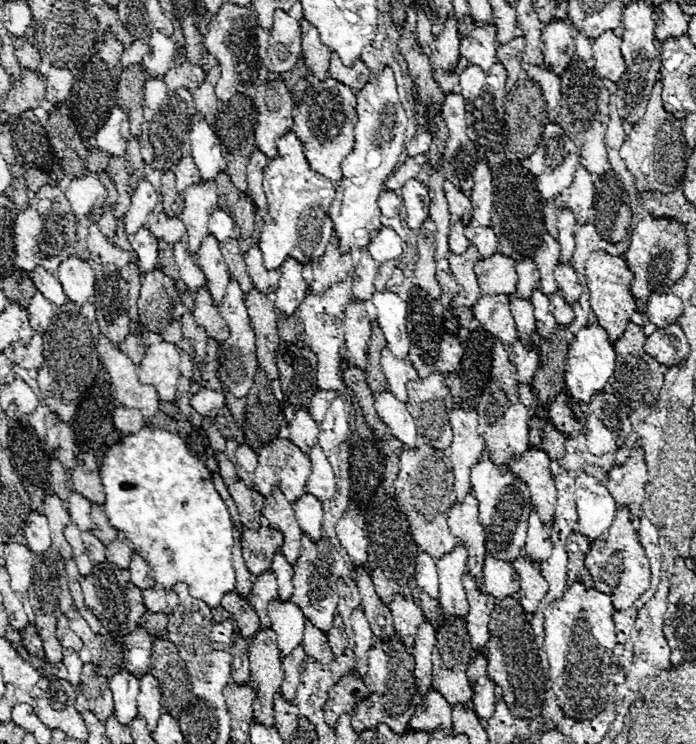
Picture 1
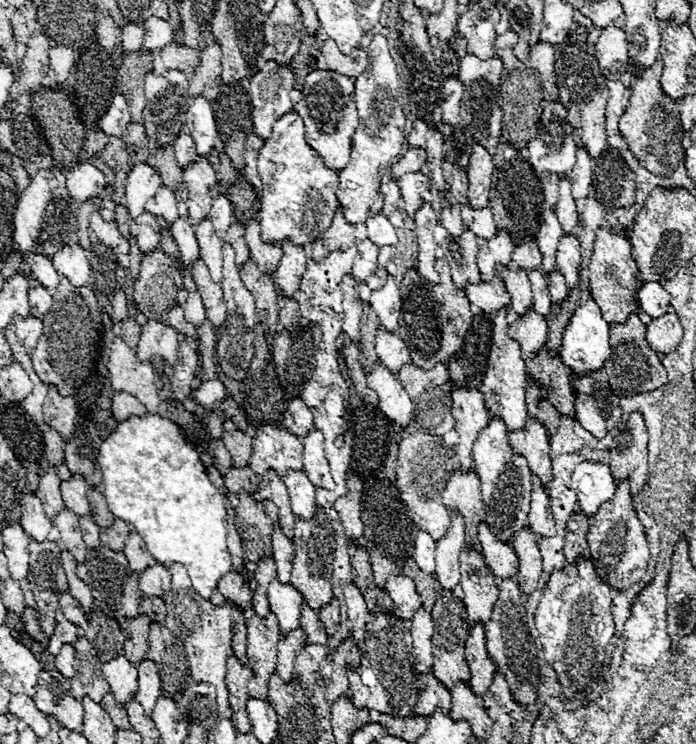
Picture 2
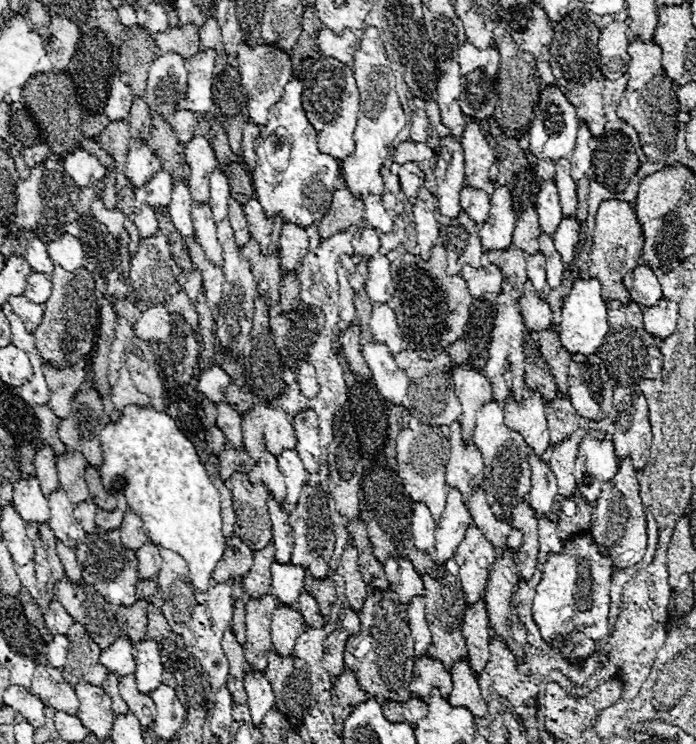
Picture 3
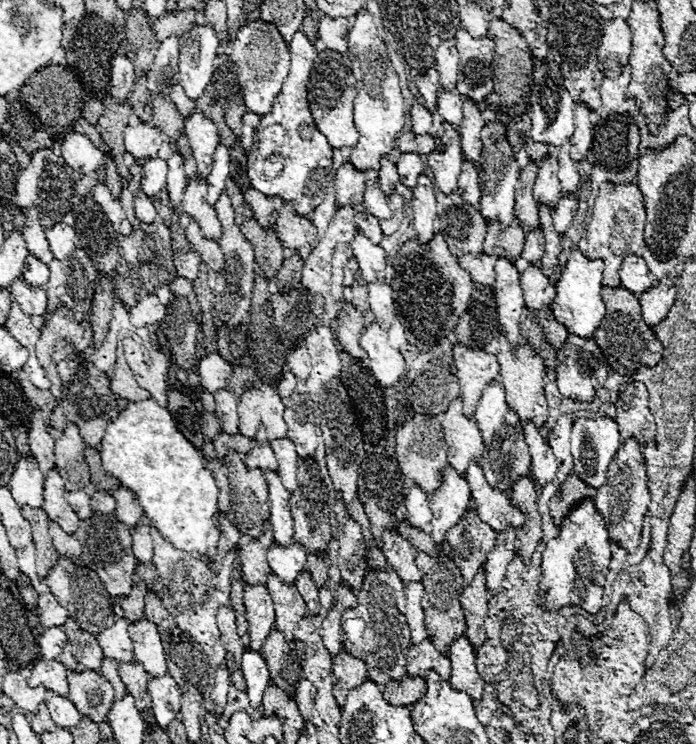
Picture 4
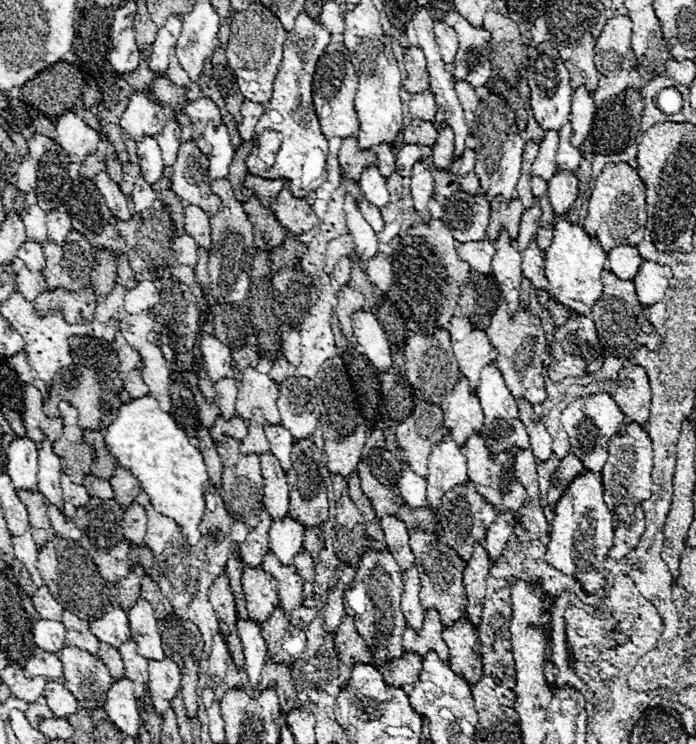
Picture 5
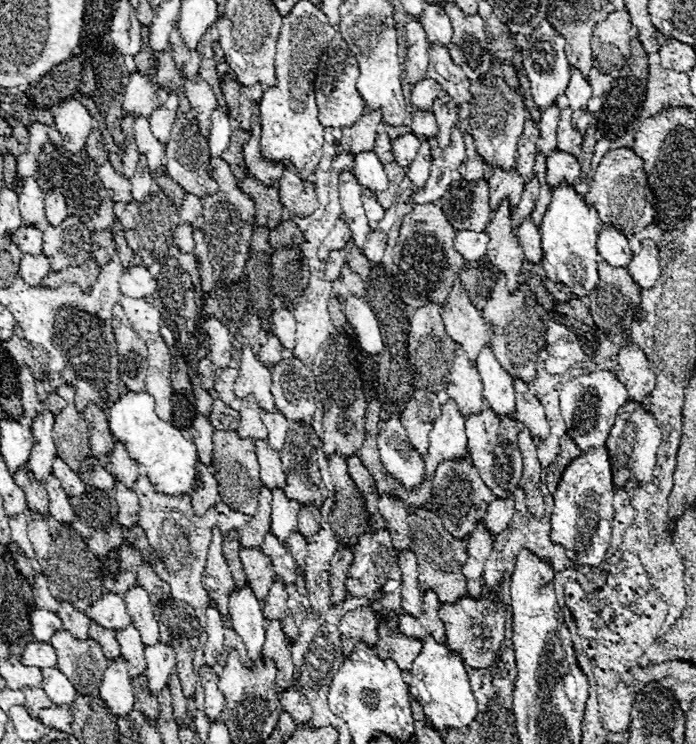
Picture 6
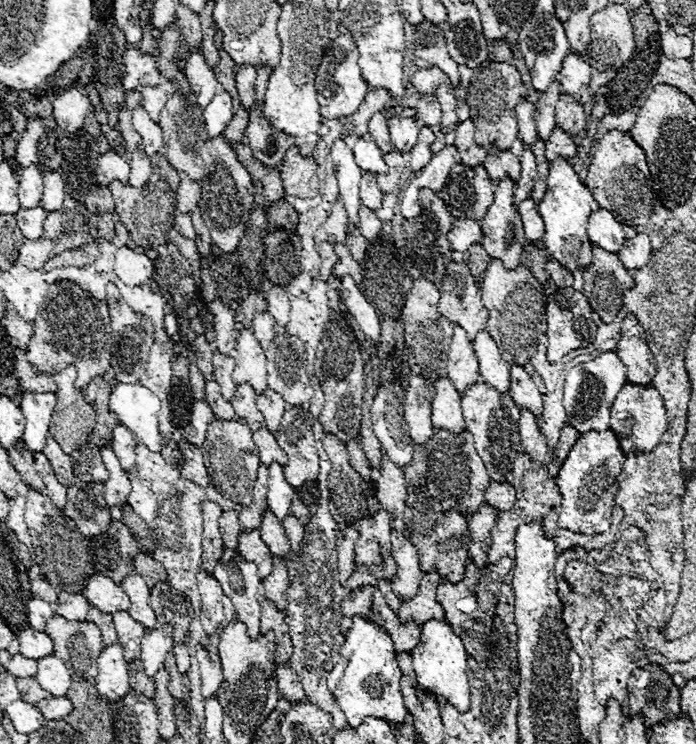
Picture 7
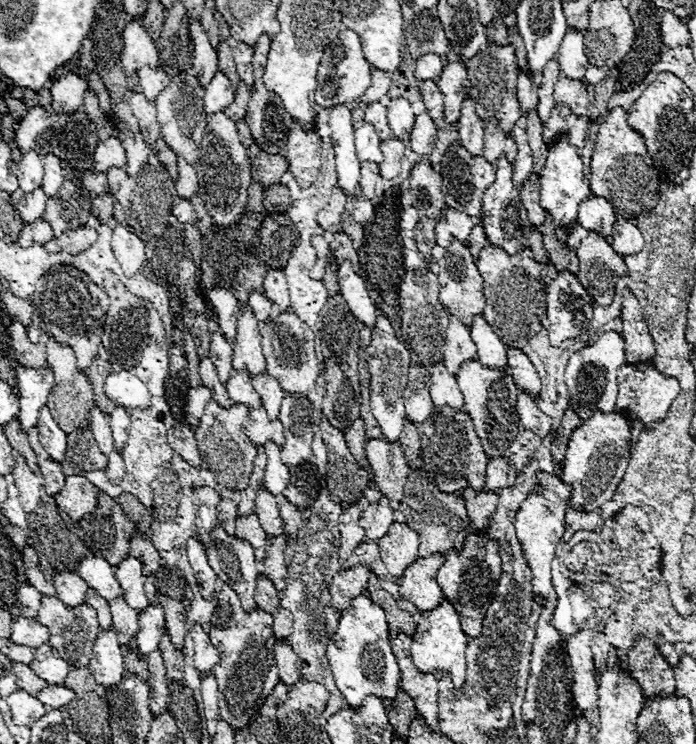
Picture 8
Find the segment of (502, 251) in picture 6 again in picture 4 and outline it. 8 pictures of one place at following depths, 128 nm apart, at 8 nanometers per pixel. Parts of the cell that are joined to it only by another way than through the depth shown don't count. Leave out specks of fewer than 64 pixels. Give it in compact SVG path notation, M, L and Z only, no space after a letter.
M508 258L496 260L496 282L494 282L494 296L496 296L496 310L500 328L510 344L520 344L520 314L524 308L524 296L520 288L520 272Z

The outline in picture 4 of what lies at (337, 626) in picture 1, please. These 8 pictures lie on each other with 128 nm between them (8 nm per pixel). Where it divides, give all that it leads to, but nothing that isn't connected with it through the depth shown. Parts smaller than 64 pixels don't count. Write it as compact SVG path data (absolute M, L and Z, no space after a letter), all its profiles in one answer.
M326 550L322 554L308 554L308 562L306 562L308 572L312 574L314 584L320 588L326 584L328 580L328 556Z

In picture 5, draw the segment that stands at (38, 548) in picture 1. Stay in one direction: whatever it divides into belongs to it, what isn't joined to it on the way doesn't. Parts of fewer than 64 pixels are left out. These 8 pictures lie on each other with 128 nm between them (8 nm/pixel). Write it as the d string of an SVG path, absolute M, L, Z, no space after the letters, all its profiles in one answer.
M16 436L6 450L6 474L16 490L36 490L38 448L28 436Z

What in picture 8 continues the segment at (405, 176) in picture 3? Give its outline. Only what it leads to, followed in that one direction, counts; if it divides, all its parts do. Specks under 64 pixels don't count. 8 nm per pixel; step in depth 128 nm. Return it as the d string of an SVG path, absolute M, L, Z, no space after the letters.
M398 96L398 98L392 98L388 102L388 124L392 128L392 134L400 140L408 138L410 132L412 132L412 126L414 126L414 110L412 110L412 104Z

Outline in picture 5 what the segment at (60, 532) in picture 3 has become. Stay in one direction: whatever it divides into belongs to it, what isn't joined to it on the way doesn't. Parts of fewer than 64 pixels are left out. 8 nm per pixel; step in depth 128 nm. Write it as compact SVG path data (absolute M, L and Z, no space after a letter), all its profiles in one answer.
M48 438L38 444L38 490L50 504L56 504L64 512L62 488L60 488L60 458L54 454L54 448Z

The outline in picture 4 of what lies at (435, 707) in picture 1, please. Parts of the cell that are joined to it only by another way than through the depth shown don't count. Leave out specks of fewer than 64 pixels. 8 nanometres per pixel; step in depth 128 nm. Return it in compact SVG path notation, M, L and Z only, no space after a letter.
M428 636L428 640L422 640L422 644L410 644L406 650L408 656L408 674L410 676L426 676L428 670L438 672L444 680L450 678L450 660L446 654L438 652Z

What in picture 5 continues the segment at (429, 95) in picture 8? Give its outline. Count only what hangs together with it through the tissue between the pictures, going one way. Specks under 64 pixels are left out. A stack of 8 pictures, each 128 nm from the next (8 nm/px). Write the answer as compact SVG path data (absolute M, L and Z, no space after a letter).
M414 120L410 126L404 128L402 132L404 140L408 144L424 144L424 146L432 146L438 138L438 132L434 128L432 122L424 122L424 120Z

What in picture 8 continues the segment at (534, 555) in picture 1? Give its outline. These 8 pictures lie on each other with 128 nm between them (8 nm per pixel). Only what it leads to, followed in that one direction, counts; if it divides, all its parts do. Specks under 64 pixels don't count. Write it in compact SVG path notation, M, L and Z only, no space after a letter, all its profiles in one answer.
M514 346L508 348L508 374L514 378L518 388L526 390L532 398L538 398L538 394L540 394L540 376L536 372L534 364L530 362L530 358Z

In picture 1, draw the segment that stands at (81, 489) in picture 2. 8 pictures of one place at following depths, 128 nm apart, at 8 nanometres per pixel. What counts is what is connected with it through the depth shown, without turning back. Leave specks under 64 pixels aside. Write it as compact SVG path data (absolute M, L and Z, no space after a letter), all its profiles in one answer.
M70 492L68 496L68 510L70 510L70 520L84 532L92 530L94 522L90 518L90 500L86 500L80 492Z

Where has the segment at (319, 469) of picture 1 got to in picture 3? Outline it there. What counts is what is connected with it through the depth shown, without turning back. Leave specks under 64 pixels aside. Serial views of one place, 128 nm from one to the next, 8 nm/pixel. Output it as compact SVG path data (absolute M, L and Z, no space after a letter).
M312 408L298 412L292 418L292 426L294 426L294 434L296 434L296 452L300 456L300 460L304 462L304 468L314 474L320 468L320 436L318 436L318 418L316 412Z

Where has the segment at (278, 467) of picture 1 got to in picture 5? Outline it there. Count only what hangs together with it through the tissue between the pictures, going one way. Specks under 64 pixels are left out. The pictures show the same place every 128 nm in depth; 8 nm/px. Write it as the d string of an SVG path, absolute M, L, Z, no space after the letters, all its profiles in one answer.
M248 366L242 372L242 380L236 396L238 416L250 420L252 408L260 408L270 424L280 424L276 398L278 398L278 386L268 374L258 374L256 368L252 366Z

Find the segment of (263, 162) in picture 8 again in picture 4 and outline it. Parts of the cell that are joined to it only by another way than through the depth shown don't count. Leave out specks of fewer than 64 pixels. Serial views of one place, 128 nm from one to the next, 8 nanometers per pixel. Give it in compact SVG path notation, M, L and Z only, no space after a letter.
M254 216L250 220L246 220L246 224L242 226L242 232L246 234L246 238L254 246L256 264L264 270L266 278L272 280L276 276L276 270L282 266L282 260L284 260L284 246L278 240L276 232L262 228Z

